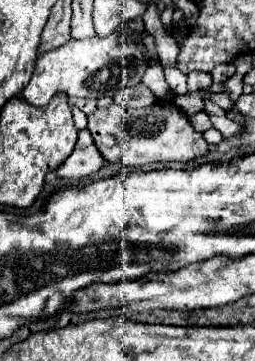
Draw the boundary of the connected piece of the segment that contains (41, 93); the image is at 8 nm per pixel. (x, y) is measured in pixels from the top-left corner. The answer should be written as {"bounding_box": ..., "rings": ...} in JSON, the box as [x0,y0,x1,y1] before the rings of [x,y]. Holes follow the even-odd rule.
{"bounding_box":[18,31,146,107],"rings":[[[116,31],[104,39],[100,39],[100,37],[70,39],[62,47],[40,55],[34,63],[34,71],[32,71],[28,85],[24,87],[24,91],[18,97],[34,107],[48,105],[52,95],[58,91],[68,93],[68,97],[72,97],[72,99],[74,97],[100,99],[104,95],[114,97],[120,89],[124,89],[128,85],[128,61],[130,61],[130,87],[138,85],[146,71],[142,49],[136,43],[130,43],[130,47],[120,47],[118,37],[120,37],[120,33]],[[128,49],[130,49],[130,57],[128,57]]]}

